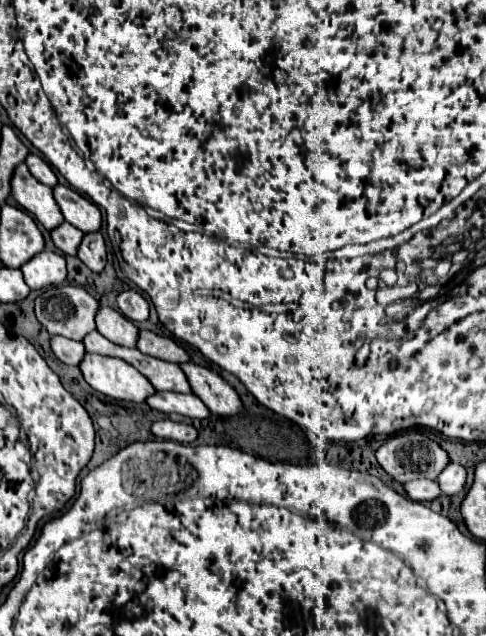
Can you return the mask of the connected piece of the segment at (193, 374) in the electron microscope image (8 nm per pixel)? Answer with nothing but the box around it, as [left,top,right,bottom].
[180,361,242,415]

